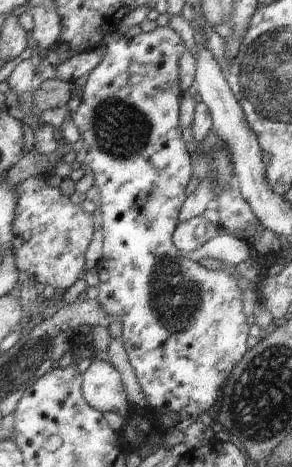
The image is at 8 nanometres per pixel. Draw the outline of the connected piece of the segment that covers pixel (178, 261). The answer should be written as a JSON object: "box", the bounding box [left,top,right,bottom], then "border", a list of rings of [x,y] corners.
{"box":[69,25,250,419],"border":[[[156,25],[152,30],[140,32],[131,38],[119,37],[116,33],[106,34],[101,37],[96,46],[99,49],[104,49],[104,53],[99,64],[91,72],[88,72],[87,80],[83,85],[81,101],[76,110],[71,112],[69,116],[78,131],[78,137],[83,140],[86,147],[88,163],[86,167],[94,176],[94,184],[99,190],[98,208],[101,214],[100,229],[103,240],[101,257],[91,264],[96,269],[99,280],[95,286],[98,290],[95,300],[107,315],[115,316],[121,322],[120,339],[148,406],[153,410],[159,410],[161,414],[163,412],[175,412],[181,418],[196,419],[202,412],[212,412],[216,408],[221,388],[227,380],[228,374],[238,364],[239,359],[244,356],[244,352],[250,345],[246,343],[248,326],[245,322],[246,316],[241,311],[241,294],[243,291],[237,287],[236,278],[239,277],[239,274],[236,272],[236,268],[225,265],[226,268],[222,271],[206,269],[199,263],[183,257],[183,254],[171,242],[172,232],[178,223],[179,209],[185,200],[183,190],[191,178],[192,168],[185,150],[185,143],[181,139],[181,128],[177,125],[178,102],[181,95],[178,87],[179,70],[177,62],[179,62],[179,57],[184,50],[184,44],[179,34],[168,25]]]}

